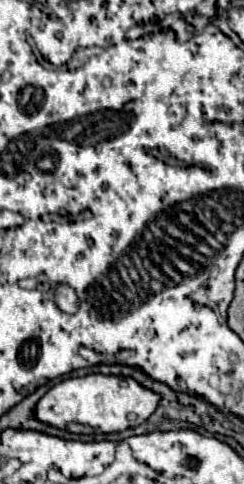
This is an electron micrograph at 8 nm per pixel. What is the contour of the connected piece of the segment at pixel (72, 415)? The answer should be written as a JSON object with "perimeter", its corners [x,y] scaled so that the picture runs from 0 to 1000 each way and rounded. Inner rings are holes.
{"perimeter":[[[369,773],[213,798],[139,839],[139,864],[295,897],[459,897],[582,876],[648,839],[656,818],[582,802],[549,781]]]}

